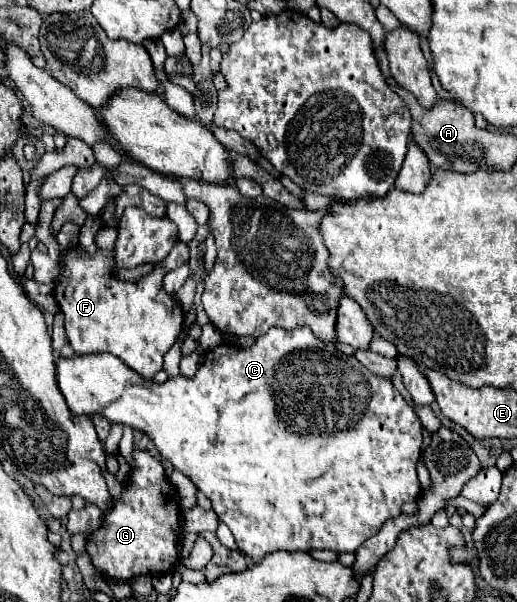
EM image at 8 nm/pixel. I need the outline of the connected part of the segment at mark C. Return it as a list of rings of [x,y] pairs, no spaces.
[[[273,328],[265,336],[257,338],[253,346],[247,348],[221,344],[203,354],[203,362],[193,378],[177,376],[177,378],[169,378],[165,384],[155,384],[151,380],[137,376],[113,354],[87,354],[87,356],[57,360],[57,382],[73,414],[87,414],[87,416],[101,414],[113,424],[123,424],[147,434],[153,440],[159,454],[165,460],[169,460],[175,470],[185,474],[197,486],[197,490],[201,490],[211,500],[219,520],[227,524],[229,530],[233,532],[239,552],[249,556],[255,564],[261,562],[261,558],[265,558],[267,554],[277,550],[287,550],[287,552],[333,550],[337,554],[357,552],[357,548],[365,540],[369,540],[373,534],[377,534],[377,530],[381,530],[385,520],[397,518],[397,514],[401,514],[401,506],[405,502],[413,502],[421,494],[421,486],[417,480],[417,460],[421,456],[423,428],[415,410],[393,388],[393,384],[365,370],[365,366],[361,366],[357,358],[339,352],[335,342],[321,342],[319,338],[313,336],[309,328],[297,328],[291,332]]]

